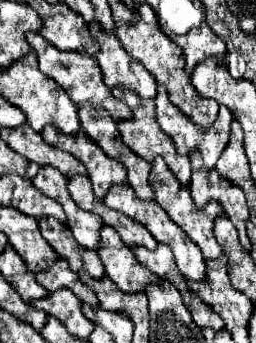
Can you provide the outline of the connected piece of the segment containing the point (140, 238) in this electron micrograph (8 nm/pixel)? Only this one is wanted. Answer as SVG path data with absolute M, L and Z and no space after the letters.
M98 201L98 207L100 207L100 217L104 219L104 225L114 227L114 229L120 233L120 237L124 239L124 243L126 243L128 247L142 245L142 247L146 247L146 249L150 249L150 251L156 251L158 241L146 231L144 225L132 221L130 217L122 215L122 213L118 213L118 211L112 211L110 207L104 207L102 201Z

